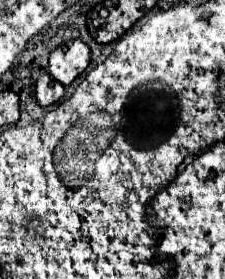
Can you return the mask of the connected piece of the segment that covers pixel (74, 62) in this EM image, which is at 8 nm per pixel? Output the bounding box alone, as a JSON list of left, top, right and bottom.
[49,39,91,85]

